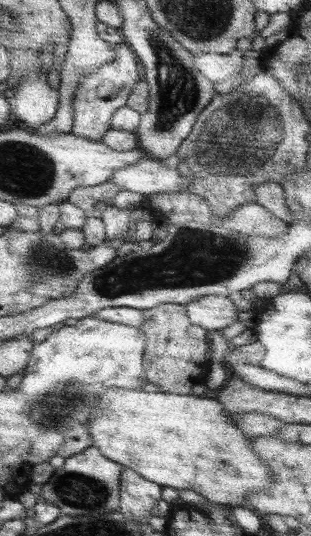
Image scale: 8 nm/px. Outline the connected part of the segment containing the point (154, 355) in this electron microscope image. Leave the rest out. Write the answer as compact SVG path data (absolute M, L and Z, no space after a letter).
M158 304L156 307L142 310L143 324L139 330L144 334L143 374L149 384L159 388L159 392L189 395L193 385L204 383L208 369L207 331L189 322L184 305Z

